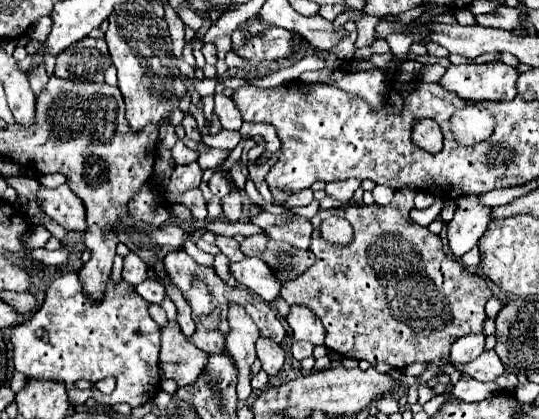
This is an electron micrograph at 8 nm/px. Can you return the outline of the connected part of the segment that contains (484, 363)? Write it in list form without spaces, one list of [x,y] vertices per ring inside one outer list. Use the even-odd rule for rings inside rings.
[[[485,350],[479,358],[467,364],[457,364],[457,370],[473,376],[479,382],[493,382],[505,372],[505,364],[497,358],[495,350]]]

